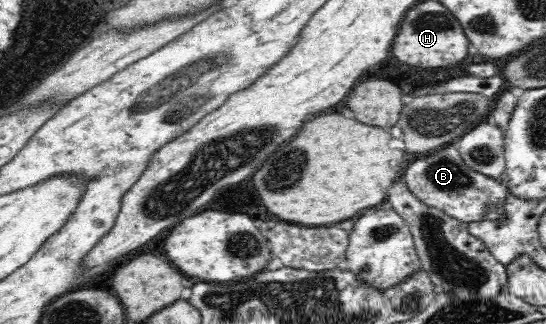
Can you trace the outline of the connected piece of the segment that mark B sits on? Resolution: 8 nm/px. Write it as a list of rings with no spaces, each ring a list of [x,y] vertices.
[[[453,143],[431,153],[426,158],[416,159],[406,166],[406,187],[412,191],[418,200],[424,203],[427,210],[436,207],[446,215],[454,217],[458,221],[474,222],[482,219],[501,222],[505,219],[503,204],[508,188],[500,179],[488,178],[475,170],[472,170],[460,157],[460,152]]]

